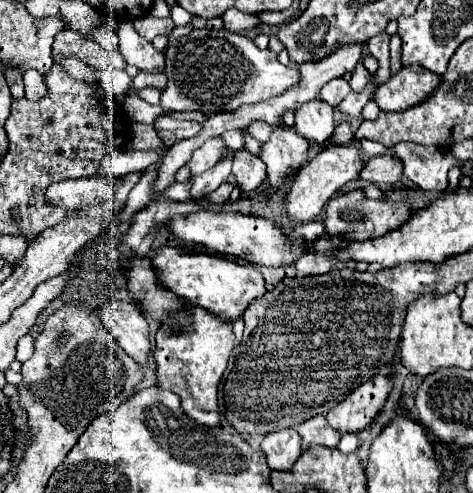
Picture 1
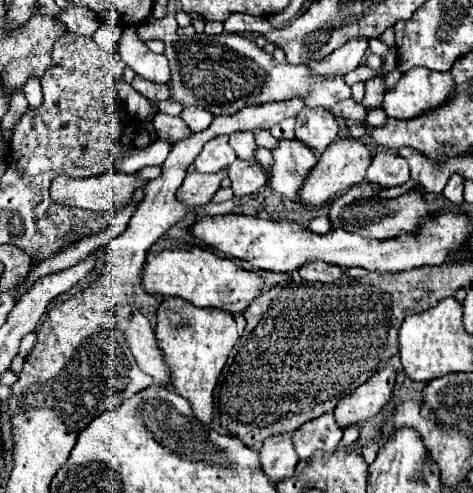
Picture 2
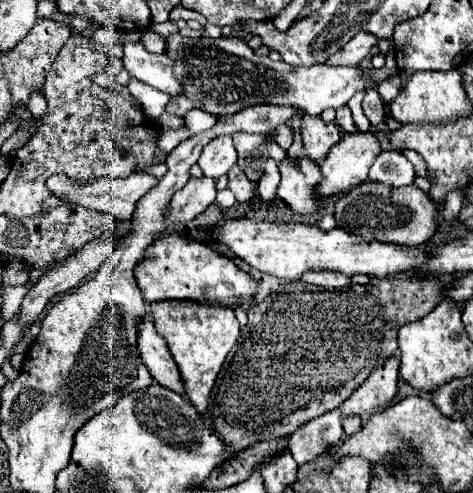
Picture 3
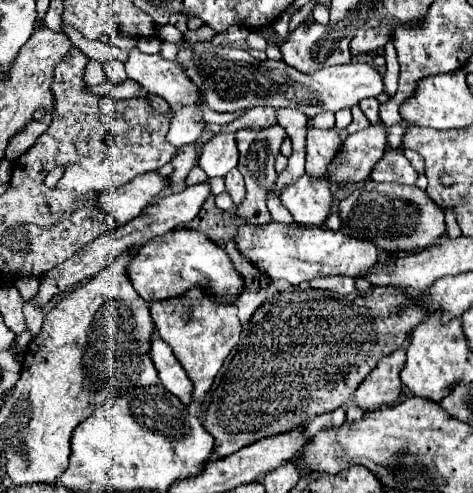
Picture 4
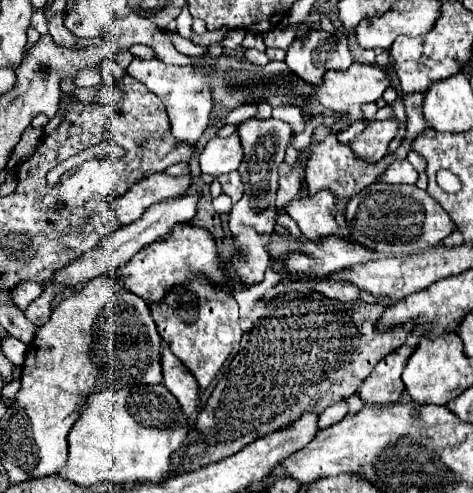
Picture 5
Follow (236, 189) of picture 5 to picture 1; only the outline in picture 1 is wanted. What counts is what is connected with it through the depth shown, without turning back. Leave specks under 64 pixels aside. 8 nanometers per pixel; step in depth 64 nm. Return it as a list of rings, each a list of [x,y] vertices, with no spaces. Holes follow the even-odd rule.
[[[246,150],[234,154],[232,174],[236,176],[236,184],[242,192],[254,192],[266,182],[264,162]]]

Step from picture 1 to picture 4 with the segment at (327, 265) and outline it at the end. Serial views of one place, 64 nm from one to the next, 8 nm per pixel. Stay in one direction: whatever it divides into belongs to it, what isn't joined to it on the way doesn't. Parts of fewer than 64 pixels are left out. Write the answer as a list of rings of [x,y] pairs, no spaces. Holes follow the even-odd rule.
[[[326,276],[326,278],[314,278],[310,280],[312,288],[328,290],[338,296],[350,296],[356,290],[356,284],[350,276]]]

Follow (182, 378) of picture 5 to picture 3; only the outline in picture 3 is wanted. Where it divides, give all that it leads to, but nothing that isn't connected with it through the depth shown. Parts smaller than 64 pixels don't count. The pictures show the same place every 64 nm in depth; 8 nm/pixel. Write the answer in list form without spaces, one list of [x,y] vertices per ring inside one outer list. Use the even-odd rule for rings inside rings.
[[[144,320],[138,324],[138,350],[144,364],[148,366],[148,370],[152,372],[158,384],[162,384],[164,388],[170,388],[176,394],[186,396],[184,384],[180,380],[180,370],[176,368],[176,362],[172,360],[168,344],[156,332],[150,320]]]

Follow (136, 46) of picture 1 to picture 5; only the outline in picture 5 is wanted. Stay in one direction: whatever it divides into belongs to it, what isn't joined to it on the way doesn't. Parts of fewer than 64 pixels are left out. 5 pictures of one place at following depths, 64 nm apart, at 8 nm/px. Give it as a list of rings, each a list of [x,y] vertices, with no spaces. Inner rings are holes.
[[[134,58],[132,64],[128,66],[128,74],[132,78],[136,78],[138,82],[142,82],[150,92],[154,92],[164,108],[166,114],[170,118],[170,126],[172,126],[172,134],[174,138],[194,144],[202,132],[208,126],[208,118],[212,112],[212,94],[208,88],[208,78],[202,66],[192,68],[192,66],[166,66],[164,62],[152,58],[152,60],[140,60]]]

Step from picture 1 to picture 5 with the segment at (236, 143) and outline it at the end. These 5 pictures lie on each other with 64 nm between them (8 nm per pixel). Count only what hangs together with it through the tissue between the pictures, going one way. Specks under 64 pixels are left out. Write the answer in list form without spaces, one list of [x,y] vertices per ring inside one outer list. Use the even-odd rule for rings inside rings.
[[[250,118],[238,128],[238,134],[242,138],[242,148],[244,148],[244,160],[238,168],[244,180],[244,196],[240,202],[232,206],[228,216],[228,228],[236,238],[236,246],[234,246],[234,254],[230,256],[230,262],[240,278],[240,284],[252,286],[264,280],[264,272],[270,266],[270,252],[266,238],[274,232],[274,224],[276,224],[278,164],[284,162],[286,148],[292,138],[292,130],[282,120]]]

